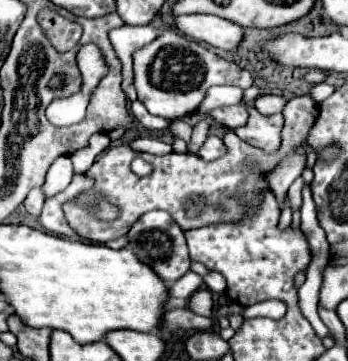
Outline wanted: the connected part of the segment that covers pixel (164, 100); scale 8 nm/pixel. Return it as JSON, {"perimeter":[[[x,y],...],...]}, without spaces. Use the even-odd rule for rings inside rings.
{"perimeter":[[[165,31],[153,43],[141,47],[133,53],[135,71],[135,91],[139,101],[147,107],[151,115],[161,115],[165,119],[179,119],[197,111],[211,85],[237,85],[247,89],[253,85],[253,73],[217,57],[207,47],[193,39],[187,39],[175,31]]]}

